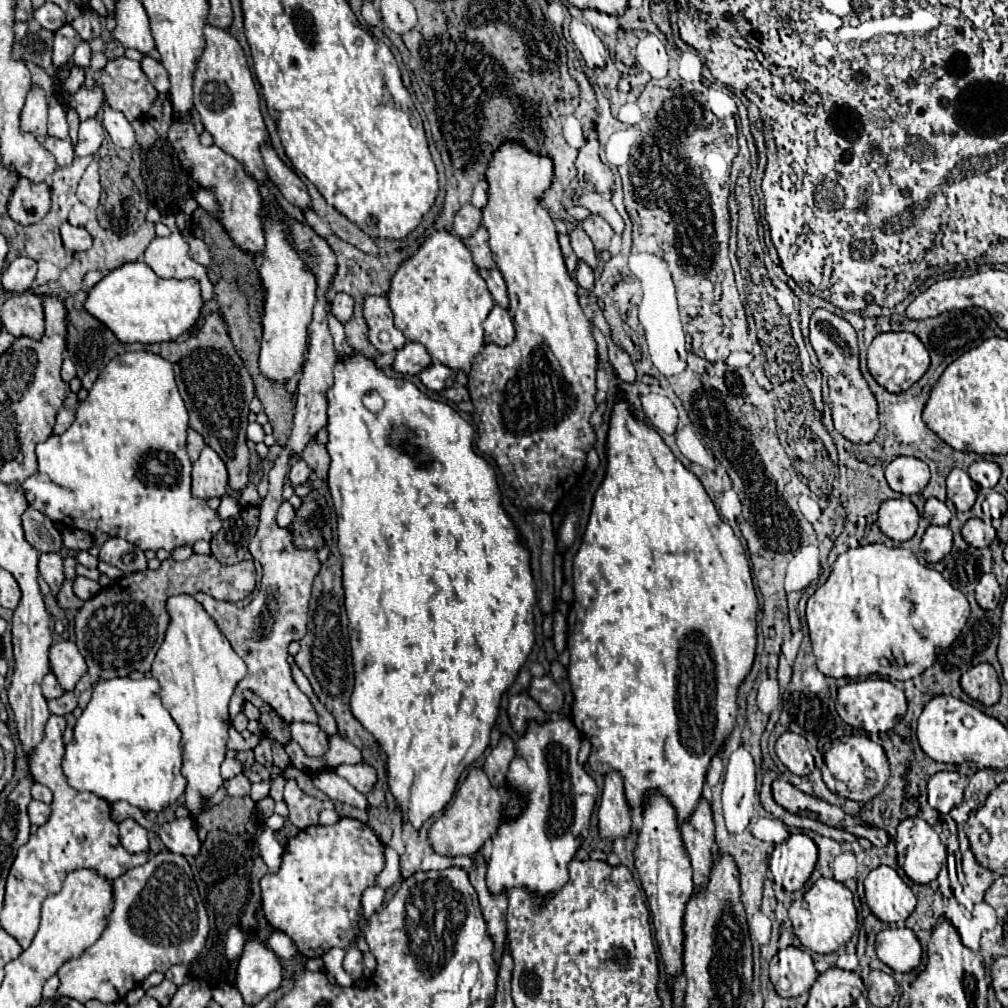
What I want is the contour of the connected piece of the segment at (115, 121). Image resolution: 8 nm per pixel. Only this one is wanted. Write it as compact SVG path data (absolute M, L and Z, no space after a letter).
M107 104L103 106L105 108L105 116L103 116L103 126L105 130L109 132L113 144L117 148L133 148L135 144L135 132L133 132L133 126L125 120L125 116L121 112L115 112L111 110Z

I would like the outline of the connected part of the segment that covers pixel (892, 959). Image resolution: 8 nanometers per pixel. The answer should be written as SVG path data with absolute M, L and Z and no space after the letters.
M887 928L877 934L877 956L893 972L911 972L921 962L921 944L909 928Z

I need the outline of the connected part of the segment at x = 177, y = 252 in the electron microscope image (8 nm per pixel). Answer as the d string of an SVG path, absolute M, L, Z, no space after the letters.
M177 230L171 232L167 238L155 238L145 250L145 264L153 268L153 272L161 278L195 278L203 280L207 278L207 268L197 264L187 254L187 242L181 238Z

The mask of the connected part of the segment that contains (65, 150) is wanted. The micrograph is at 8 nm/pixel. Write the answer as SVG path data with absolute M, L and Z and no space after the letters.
M47 136L45 138L45 148L55 154L57 164L61 168L69 166L73 162L73 144L71 144L69 138L65 138L65 140L53 140L53 136Z

